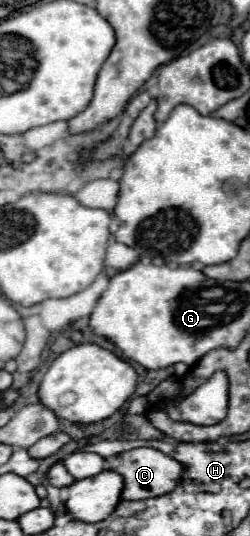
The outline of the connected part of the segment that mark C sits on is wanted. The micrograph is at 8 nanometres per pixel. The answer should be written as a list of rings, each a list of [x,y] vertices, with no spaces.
[[[154,448],[126,450],[126,452],[118,454],[118,458],[120,458],[120,466],[110,468],[110,470],[124,478],[122,500],[142,500],[142,498],[156,498],[156,496],[168,494],[176,488],[176,484],[182,478],[182,464],[178,464],[170,456],[166,456]]]

